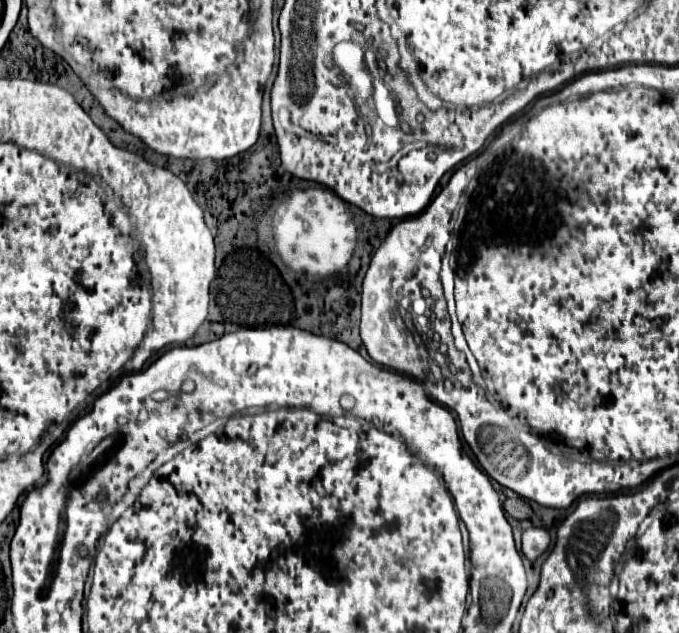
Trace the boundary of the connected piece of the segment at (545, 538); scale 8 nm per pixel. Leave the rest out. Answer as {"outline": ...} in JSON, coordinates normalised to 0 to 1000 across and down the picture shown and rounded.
{"outline":[[[781,833],[769,842],[769,874],[781,883],[789,886],[810,861],[810,845],[798,833]]]}

